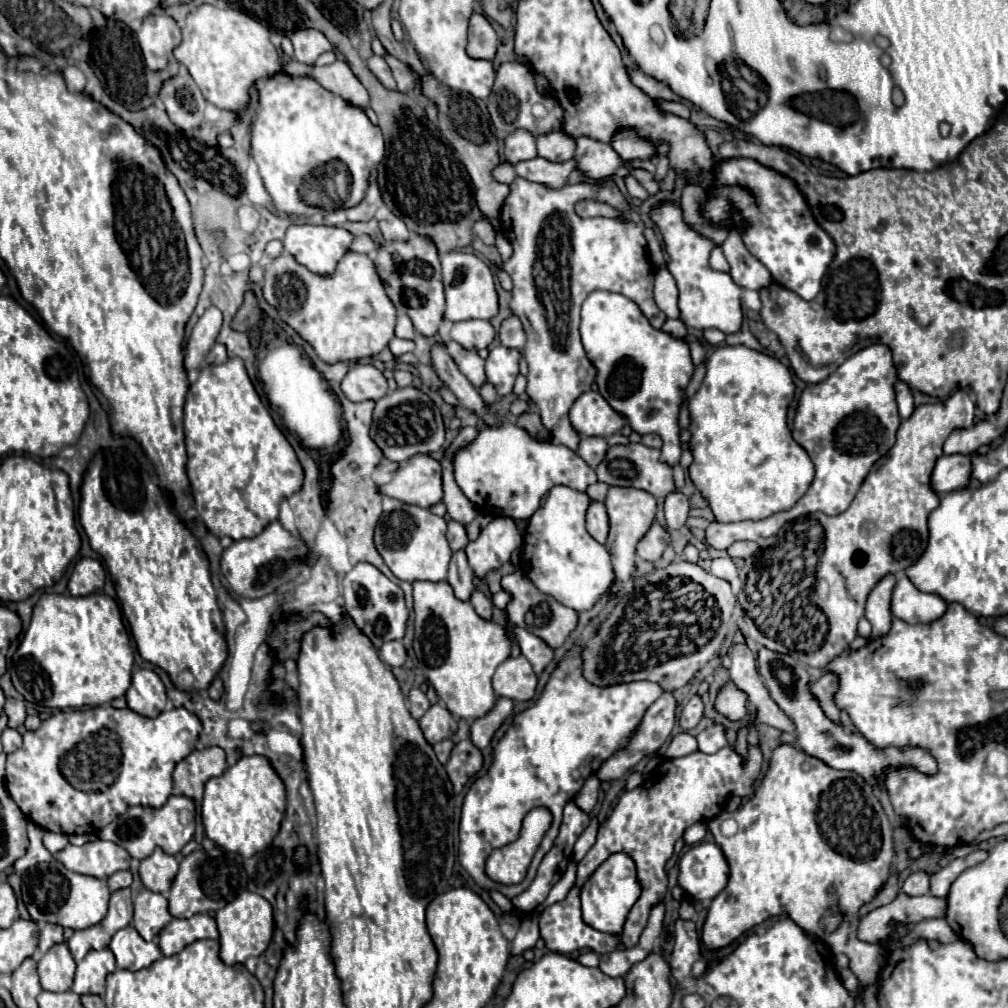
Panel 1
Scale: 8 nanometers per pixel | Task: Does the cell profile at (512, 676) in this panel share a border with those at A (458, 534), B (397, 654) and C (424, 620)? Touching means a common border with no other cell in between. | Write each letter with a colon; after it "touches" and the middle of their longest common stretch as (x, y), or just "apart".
A: apart
B: apart
C: touches (494, 673)

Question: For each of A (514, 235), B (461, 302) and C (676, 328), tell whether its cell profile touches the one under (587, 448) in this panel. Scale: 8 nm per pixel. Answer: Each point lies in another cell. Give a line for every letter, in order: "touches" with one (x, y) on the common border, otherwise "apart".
A: touches (578, 444)
B: apart
C: apart

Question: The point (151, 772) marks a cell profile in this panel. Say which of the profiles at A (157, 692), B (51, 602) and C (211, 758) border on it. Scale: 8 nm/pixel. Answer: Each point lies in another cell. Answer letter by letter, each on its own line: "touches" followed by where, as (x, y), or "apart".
A: touches (146, 715)
B: touches (84, 707)
C: touches (175, 766)

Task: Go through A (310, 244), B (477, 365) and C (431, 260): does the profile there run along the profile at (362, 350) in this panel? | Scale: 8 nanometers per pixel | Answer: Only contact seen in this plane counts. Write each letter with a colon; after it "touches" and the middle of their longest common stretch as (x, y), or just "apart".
A: touches (313, 271)
B: apart
C: touches (383, 285)

